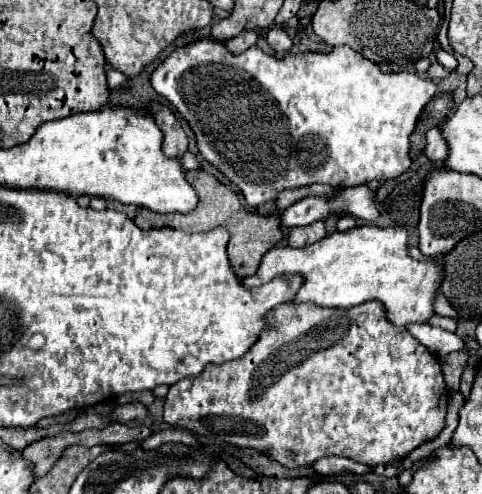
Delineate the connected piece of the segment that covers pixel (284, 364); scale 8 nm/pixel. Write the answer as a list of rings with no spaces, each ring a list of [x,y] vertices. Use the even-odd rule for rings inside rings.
[[[366,301],[364,305],[356,305],[350,309],[328,309],[328,307],[320,307],[316,303],[302,303],[302,305],[286,303],[286,305],[280,305],[278,309],[274,309],[274,313],[270,313],[268,321],[272,327],[260,335],[260,339],[252,345],[252,349],[244,357],[222,363],[222,365],[208,365],[200,377],[188,377],[188,379],[182,379],[180,383],[172,385],[166,395],[166,403],[164,403],[164,421],[174,427],[194,431],[206,443],[218,441],[218,443],[226,443],[226,445],[238,445],[244,449],[262,451],[264,455],[276,459],[284,467],[312,465],[314,461],[328,457],[328,455],[344,455],[356,463],[374,467],[374,465],[390,463],[398,457],[404,457],[422,443],[434,441],[440,435],[440,431],[444,429],[448,393],[446,393],[446,383],[444,383],[440,361],[416,337],[412,337],[406,327],[392,325],[386,319],[386,307],[380,301]]]

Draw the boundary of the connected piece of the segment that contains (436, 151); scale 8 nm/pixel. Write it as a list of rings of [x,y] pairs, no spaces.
[[[436,125],[434,129],[430,129],[426,133],[426,139],[428,139],[428,145],[426,145],[426,155],[432,159],[432,161],[444,161],[448,157],[448,143],[446,143],[446,137],[442,135],[442,127],[438,129],[440,125]]]

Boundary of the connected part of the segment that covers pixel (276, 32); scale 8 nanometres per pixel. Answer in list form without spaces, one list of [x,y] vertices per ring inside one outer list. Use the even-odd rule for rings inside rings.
[[[272,27],[272,29],[268,29],[266,39],[268,39],[270,47],[274,51],[278,51],[278,53],[288,53],[290,47],[292,47],[292,39],[288,37],[288,33],[286,33],[284,27]]]

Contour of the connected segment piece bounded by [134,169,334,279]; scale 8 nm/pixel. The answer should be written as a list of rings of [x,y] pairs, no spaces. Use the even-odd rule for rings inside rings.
[[[198,169],[198,171],[188,171],[186,173],[188,181],[194,185],[194,189],[198,189],[200,195],[200,203],[194,211],[182,215],[182,213],[154,213],[150,209],[140,209],[134,223],[142,229],[162,229],[162,227],[170,227],[170,229],[184,229],[184,231],[210,231],[214,227],[226,227],[230,231],[230,240],[228,243],[228,258],[234,273],[240,278],[250,277],[256,273],[260,259],[264,257],[264,253],[274,247],[280,239],[282,239],[282,231],[280,231],[280,217],[282,217],[282,209],[294,205],[296,201],[300,201],[302,197],[308,197],[310,193],[330,193],[334,191],[328,185],[308,185],[302,189],[290,189],[290,191],[282,191],[280,197],[276,199],[276,211],[272,215],[258,215],[252,211],[246,211],[242,207],[242,203],[238,201],[238,195],[234,189],[222,185],[214,175],[206,175],[206,171]]]

